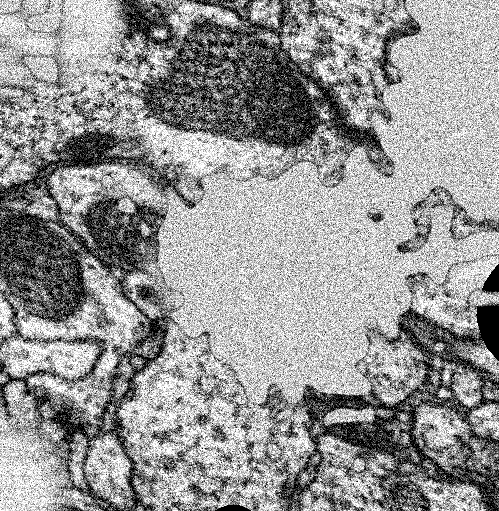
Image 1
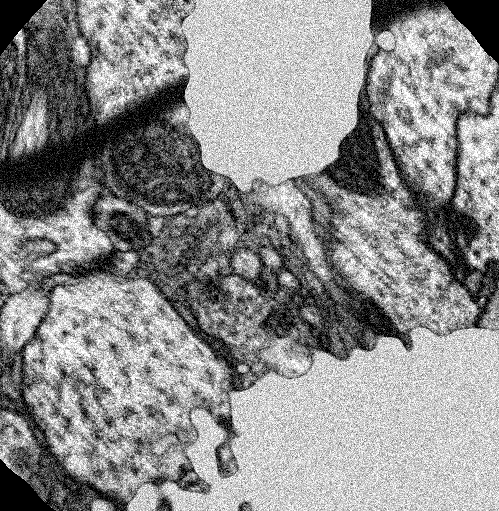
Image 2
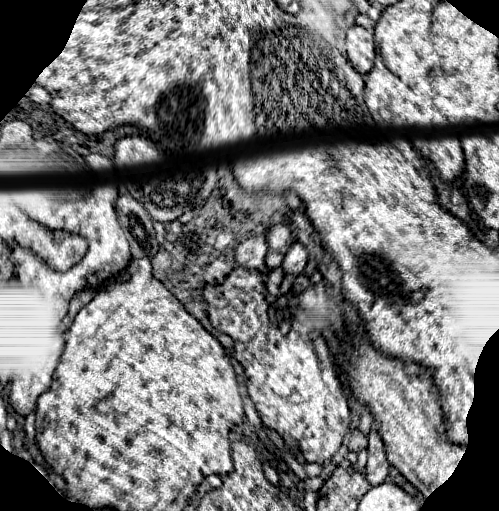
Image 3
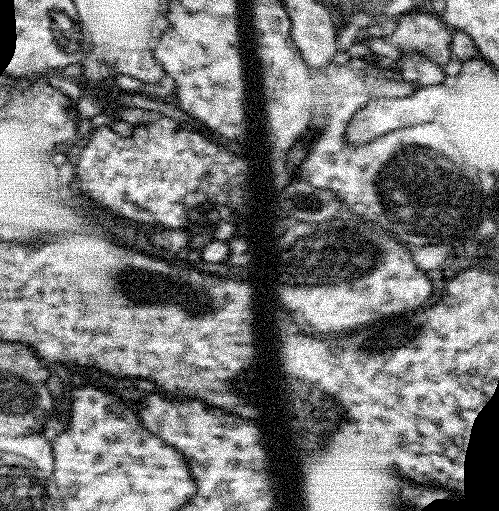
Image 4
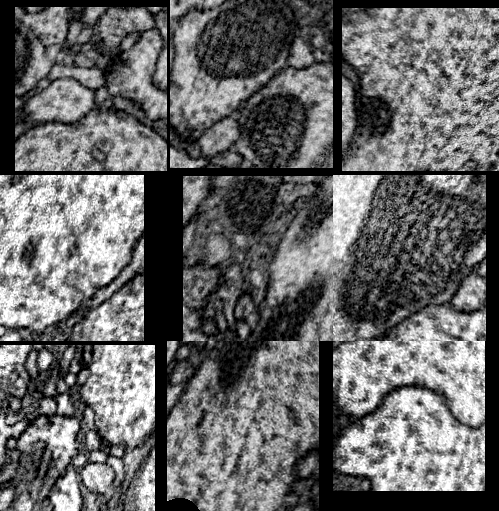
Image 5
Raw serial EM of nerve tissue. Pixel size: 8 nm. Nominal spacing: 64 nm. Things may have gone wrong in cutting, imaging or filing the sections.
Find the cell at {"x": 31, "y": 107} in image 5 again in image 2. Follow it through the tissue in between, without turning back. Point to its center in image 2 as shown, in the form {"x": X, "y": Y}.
{"x": 20, "y": 315}

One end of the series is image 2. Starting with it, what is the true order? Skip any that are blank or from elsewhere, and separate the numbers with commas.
2, 3, 4, 1, 5

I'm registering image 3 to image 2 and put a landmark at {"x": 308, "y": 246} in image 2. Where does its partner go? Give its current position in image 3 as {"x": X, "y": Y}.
{"x": 321, "y": 202}

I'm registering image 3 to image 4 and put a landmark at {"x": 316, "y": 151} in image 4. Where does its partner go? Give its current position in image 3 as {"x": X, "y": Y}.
{"x": 104, "y": 263}

